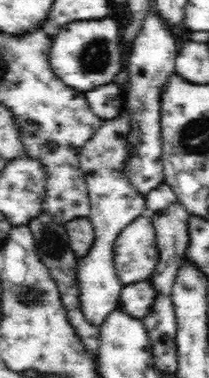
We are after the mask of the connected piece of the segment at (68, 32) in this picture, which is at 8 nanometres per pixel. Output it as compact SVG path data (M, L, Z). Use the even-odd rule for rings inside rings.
M94 19L86 23L70 22L62 26L60 33L54 37L50 65L66 85L78 91L90 91L96 86L112 83L126 64L120 37L121 26L112 19Z

